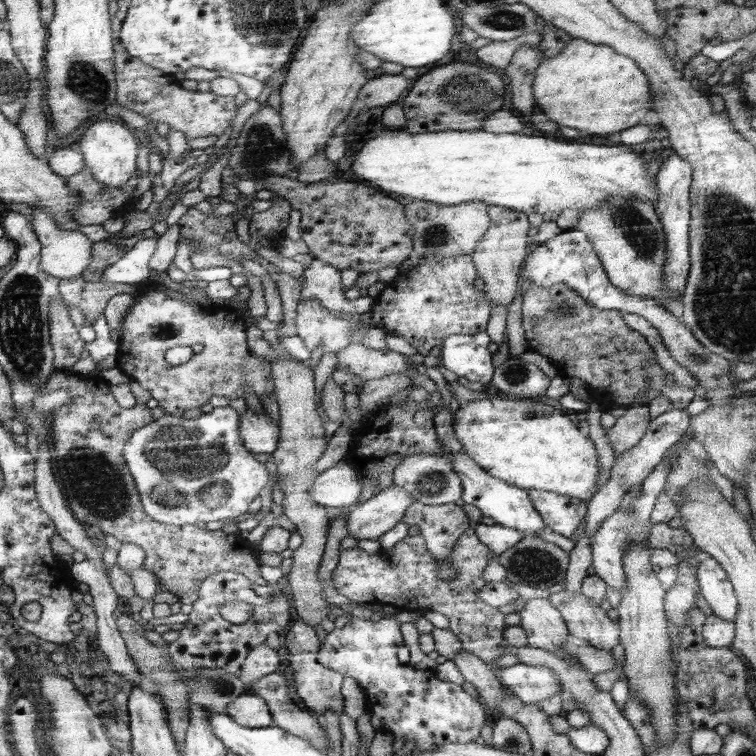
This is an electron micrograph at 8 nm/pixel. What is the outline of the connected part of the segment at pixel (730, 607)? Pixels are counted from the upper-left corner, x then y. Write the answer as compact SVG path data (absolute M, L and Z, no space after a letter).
M703 555L697 567L697 581L700 583L702 596L713 614L733 621L740 604L733 584L722 565L715 558Z

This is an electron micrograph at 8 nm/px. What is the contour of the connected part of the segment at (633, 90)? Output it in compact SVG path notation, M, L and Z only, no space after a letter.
M574 38L564 47L560 55L540 60L540 65L535 72L533 95L535 104L544 110L543 114L546 114L549 120L554 120L558 126L562 128L570 126L570 130L580 130L596 136L614 134L612 138L616 138L616 132L646 124L644 120L646 114L651 112L652 105L648 76L632 58L622 55L610 46Z

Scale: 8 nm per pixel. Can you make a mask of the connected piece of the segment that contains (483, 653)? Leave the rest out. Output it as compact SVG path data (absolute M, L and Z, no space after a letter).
M468 528L460 536L453 550L452 554L449 555L448 563L457 570L457 575L452 580L442 580L439 574L439 562L429 553L425 538L422 538L422 536L415 532L410 533L387 551L382 548L376 554L370 554L357 545L352 549L342 549L338 564L333 570L333 577L336 580L335 588L340 595L346 596L346 598L354 601L354 603L384 604L392 605L394 608L404 611L423 613L434 611L444 614L448 618L448 629L460 640L462 649L475 654L486 664L489 664L493 675L498 677L502 668L496 664L496 660L506 652L504 650L504 630L506 630L504 614L497 608L482 602L476 594L476 590L485 588L488 583L487 580L482 578L482 573L489 563L489 548L476 537L475 530Z

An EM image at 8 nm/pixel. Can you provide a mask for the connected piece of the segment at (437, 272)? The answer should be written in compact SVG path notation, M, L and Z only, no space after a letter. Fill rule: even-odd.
M470 254L440 259L440 261L424 259L418 266L415 266L414 271L399 273L394 280L386 282L386 288L380 296L373 298L374 304L371 313L374 320L372 326L385 330L386 336L402 336L424 357L434 346L441 345L450 335L475 335L484 332L491 315L492 303L485 297L484 291L474 287L476 278L479 276Z

